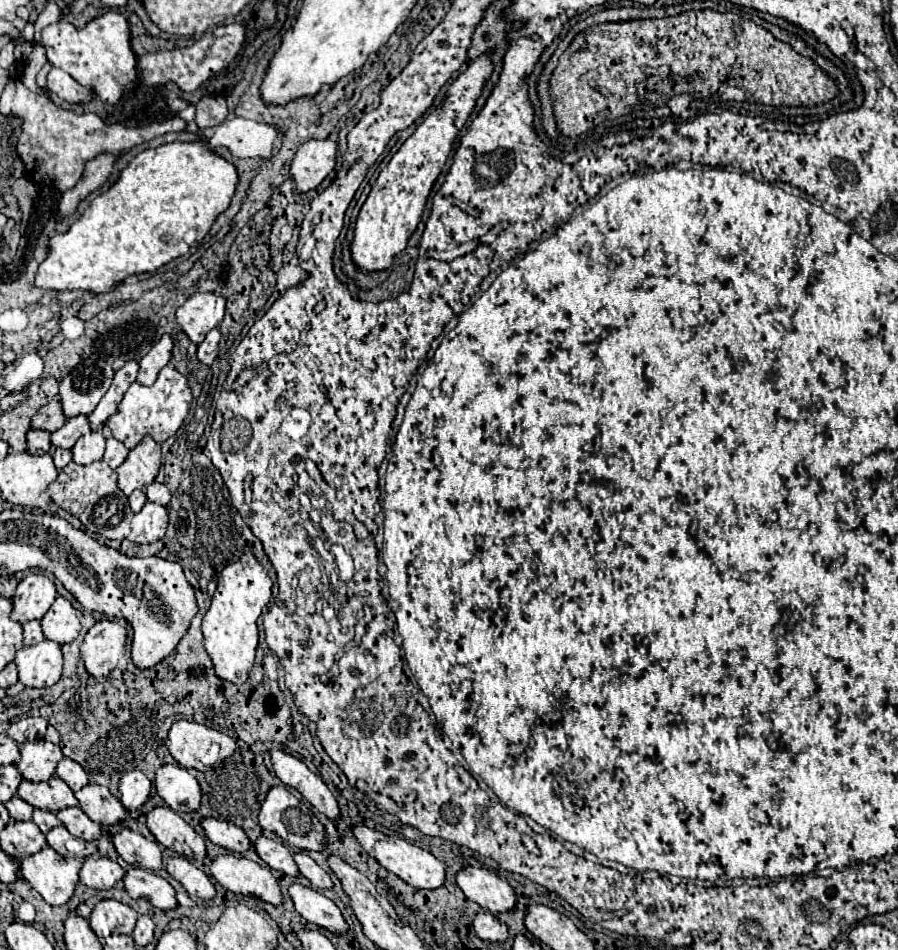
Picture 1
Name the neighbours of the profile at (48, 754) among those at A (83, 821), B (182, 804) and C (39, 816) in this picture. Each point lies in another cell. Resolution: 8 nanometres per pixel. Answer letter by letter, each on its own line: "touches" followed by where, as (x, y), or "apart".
A: apart
B: apart
C: apart

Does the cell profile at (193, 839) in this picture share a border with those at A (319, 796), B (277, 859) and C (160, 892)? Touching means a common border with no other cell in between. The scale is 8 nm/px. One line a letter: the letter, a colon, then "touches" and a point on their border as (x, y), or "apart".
A: apart
B: apart
C: apart

